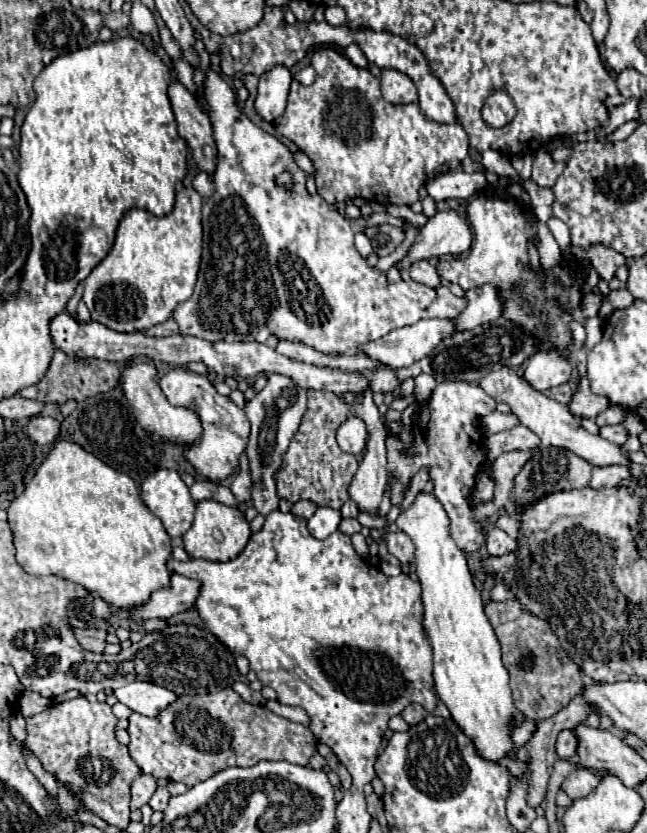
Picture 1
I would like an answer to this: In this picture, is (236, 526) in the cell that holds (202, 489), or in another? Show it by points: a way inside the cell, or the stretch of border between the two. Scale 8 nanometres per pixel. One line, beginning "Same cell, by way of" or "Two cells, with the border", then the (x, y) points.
Two cells, with the border (196, 503), (202, 502), (203, 500), (216, 500), (217, 502), (221, 502), (221, 504), (226, 504), (227, 506), (238, 507)

